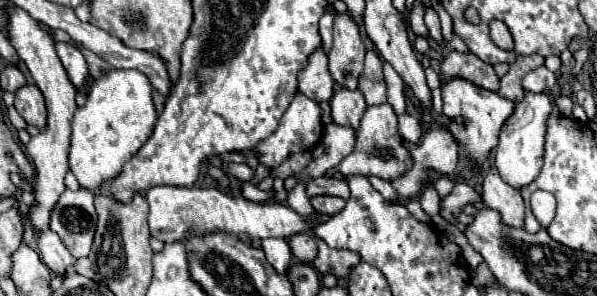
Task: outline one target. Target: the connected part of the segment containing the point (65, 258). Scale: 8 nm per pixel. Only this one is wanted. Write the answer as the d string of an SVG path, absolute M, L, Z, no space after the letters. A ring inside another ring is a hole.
M50 230L40 234L38 250L40 250L42 262L58 276L64 276L66 268L76 264L76 258L66 250L66 246L60 242L60 238Z

